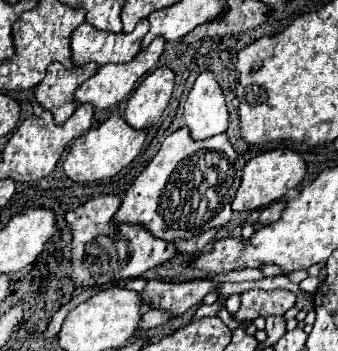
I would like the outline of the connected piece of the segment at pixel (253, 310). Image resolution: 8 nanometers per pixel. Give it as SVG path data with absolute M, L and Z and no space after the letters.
M246 291L242 293L242 305L234 313L236 321L254 321L256 317L284 315L290 307L294 307L296 295L290 291Z

